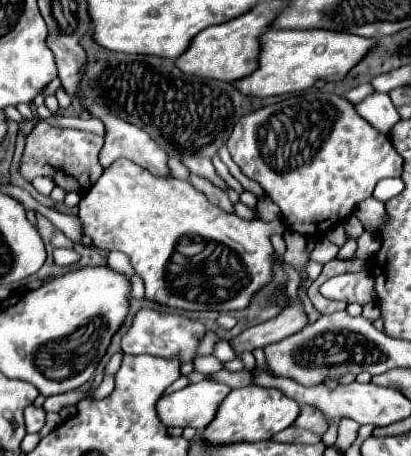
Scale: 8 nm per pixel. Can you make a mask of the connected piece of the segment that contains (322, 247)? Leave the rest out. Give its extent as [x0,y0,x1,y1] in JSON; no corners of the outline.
[310,240,338,264]

